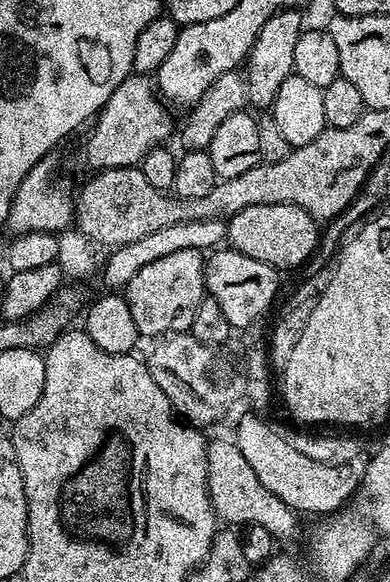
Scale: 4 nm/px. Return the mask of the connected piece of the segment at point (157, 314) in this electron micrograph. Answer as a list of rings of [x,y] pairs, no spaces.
[[[183,250],[170,256],[162,256],[162,260],[154,260],[154,264],[146,264],[134,280],[126,287],[126,297],[130,304],[130,316],[134,316],[134,324],[141,336],[152,337],[152,340],[170,334],[182,334],[191,331],[194,324],[194,312],[198,312],[200,302],[206,296],[204,288],[204,258],[199,250]]]

